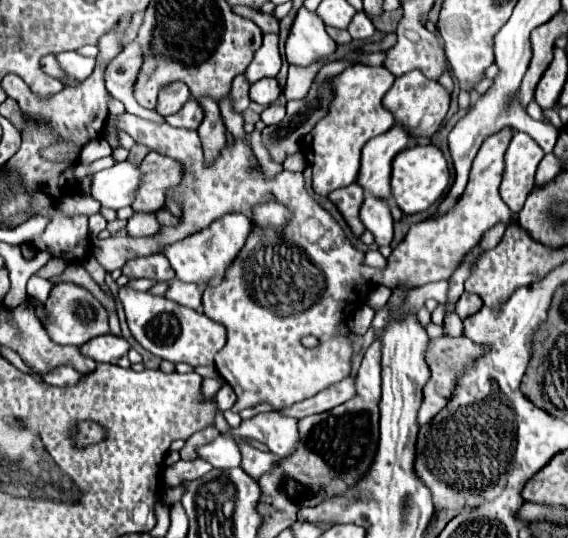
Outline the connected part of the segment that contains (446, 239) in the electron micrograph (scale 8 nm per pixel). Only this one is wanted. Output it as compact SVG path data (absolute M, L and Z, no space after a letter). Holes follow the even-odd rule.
M128 112L110 120L116 120L120 130L128 132L136 142L184 164L184 178L180 186L170 188L166 194L182 200L184 214L176 228L164 226L156 238L96 238L92 242L92 254L106 272L122 268L124 262L134 256L158 252L162 244L178 242L200 232L218 216L232 210L252 218L252 206L268 198L278 198L294 214L292 222L282 232L252 230L224 280L218 286L208 286L204 290L204 314L222 322L228 332L226 346L220 354L216 354L216 370L238 396L232 406L232 412L236 414L258 404L270 404L274 410L282 410L300 400L312 398L330 384L350 376L354 342L348 334L340 332L340 326L346 324L348 316L366 302L374 286L382 284L396 288L396 284L400 284L416 288L428 282L448 280L464 254L478 244L484 230L496 226L498 222L504 226L518 222L518 214L508 210L498 194L504 170L504 152L510 144L512 128L502 128L498 134L484 140L474 158L470 182L456 204L436 218L412 224L406 238L388 256L386 268L372 268L364 264L364 252L348 240L342 226L330 216L330 212L326 212L310 196L302 172L282 170L272 178L264 178L262 166L256 160L248 140L234 138L224 146L224 152L220 152L220 156L206 166L202 140L196 130L154 124ZM304 334L316 336L320 344L316 348L304 348L300 344L300 336Z

